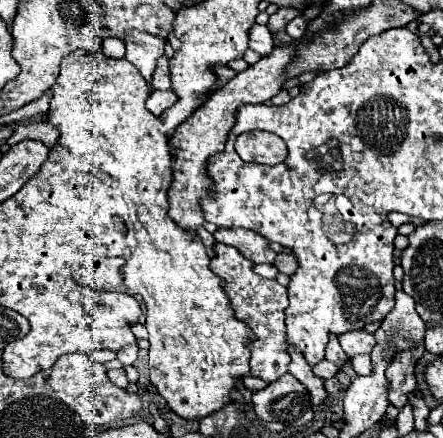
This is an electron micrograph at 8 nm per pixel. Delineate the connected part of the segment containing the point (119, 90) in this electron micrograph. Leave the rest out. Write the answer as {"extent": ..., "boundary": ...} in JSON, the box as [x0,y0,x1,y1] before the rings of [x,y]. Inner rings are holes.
{"extent":[49,50,253,422],"boundary":[[[75,50],[65,58],[57,82],[49,88],[53,92],[49,122],[59,130],[59,142],[67,146],[73,154],[95,158],[105,168],[113,182],[113,210],[119,216],[129,234],[135,238],[135,246],[123,266],[123,280],[129,290],[141,294],[145,302],[145,328],[149,332],[149,370],[151,384],[157,388],[159,396],[165,398],[167,406],[187,422],[197,422],[213,412],[231,404],[231,390],[249,376],[249,358],[253,332],[245,322],[237,320],[231,302],[221,286],[221,278],[209,270],[209,258],[201,246],[197,232],[189,234],[175,226],[169,218],[169,198],[167,192],[173,182],[171,154],[167,138],[161,134],[159,118],[145,110],[145,100],[149,96],[147,80],[139,74],[125,58],[109,58],[103,52]]]}

